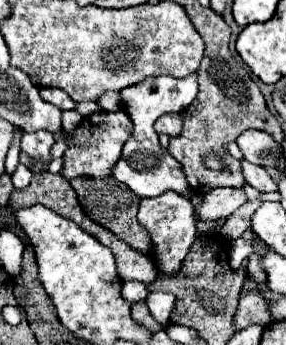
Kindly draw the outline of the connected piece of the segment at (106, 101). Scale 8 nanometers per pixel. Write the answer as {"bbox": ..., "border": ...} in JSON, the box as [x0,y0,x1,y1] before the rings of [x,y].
{"bbox":[97,91,123,111],"border":[[[105,91],[105,95],[101,95],[97,103],[103,107],[103,111],[119,111],[123,107],[121,95],[115,91]]]}

